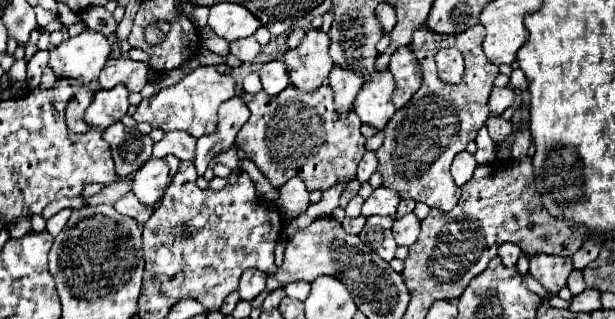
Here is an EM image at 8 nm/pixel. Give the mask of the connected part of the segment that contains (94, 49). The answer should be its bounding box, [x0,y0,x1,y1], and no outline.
[49,29,111,83]

